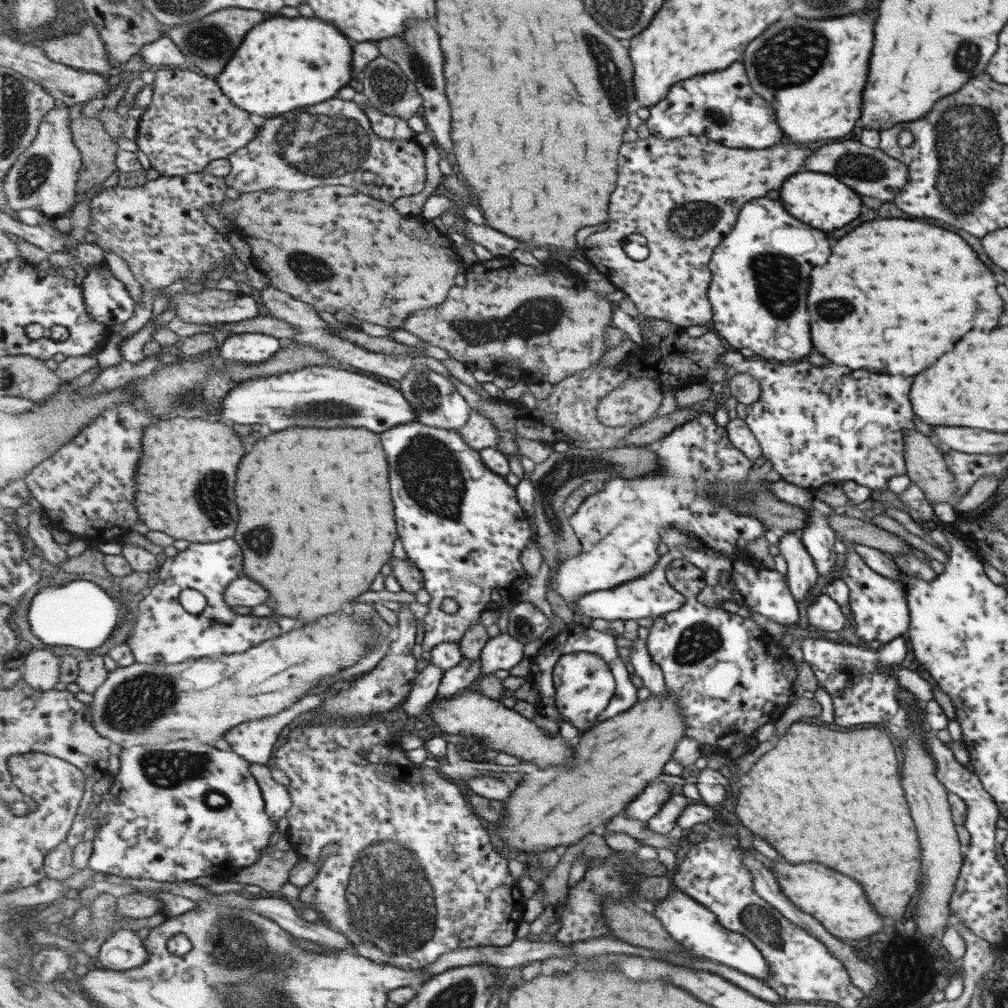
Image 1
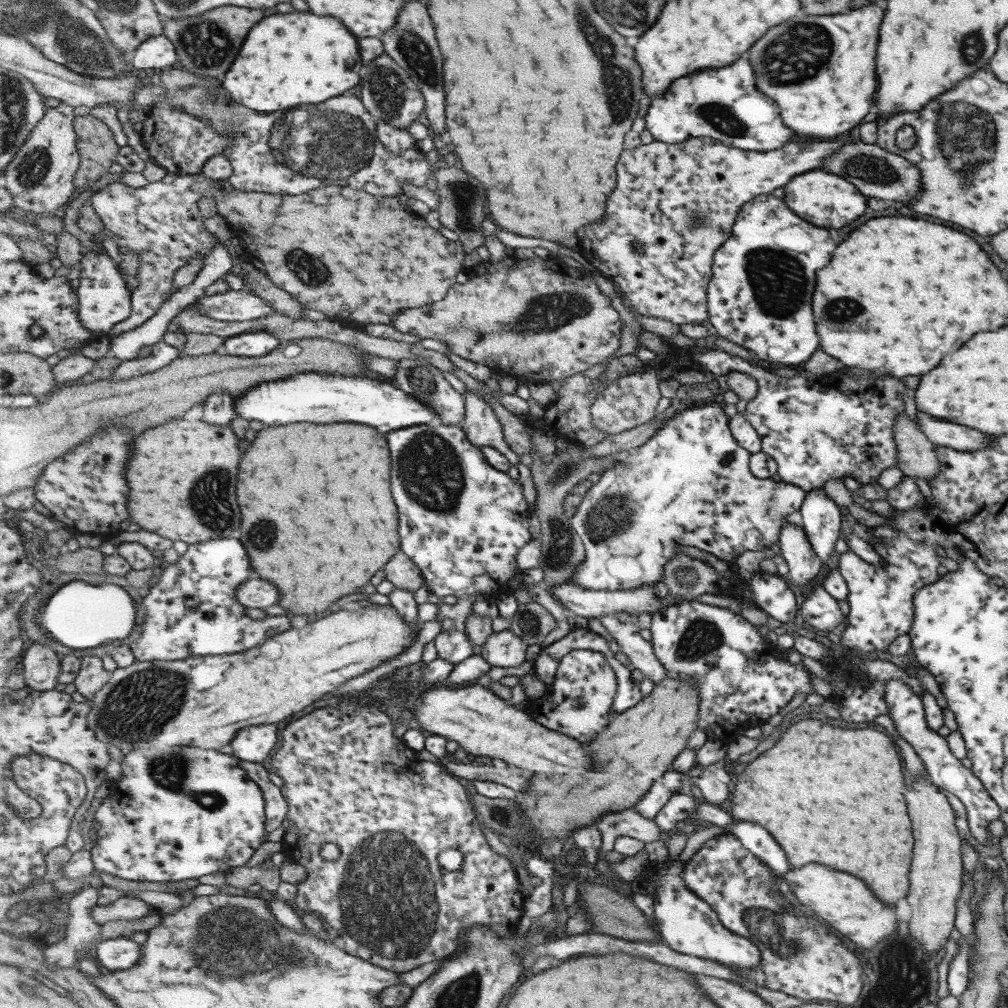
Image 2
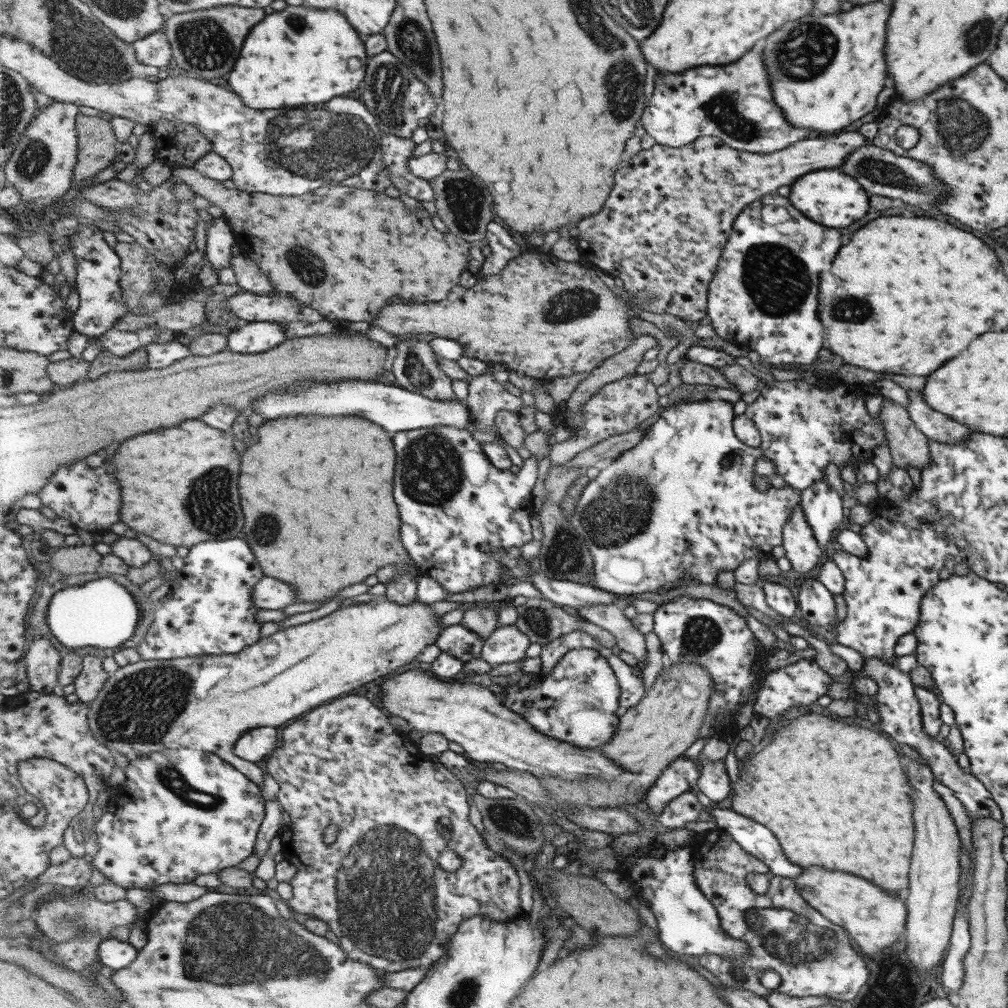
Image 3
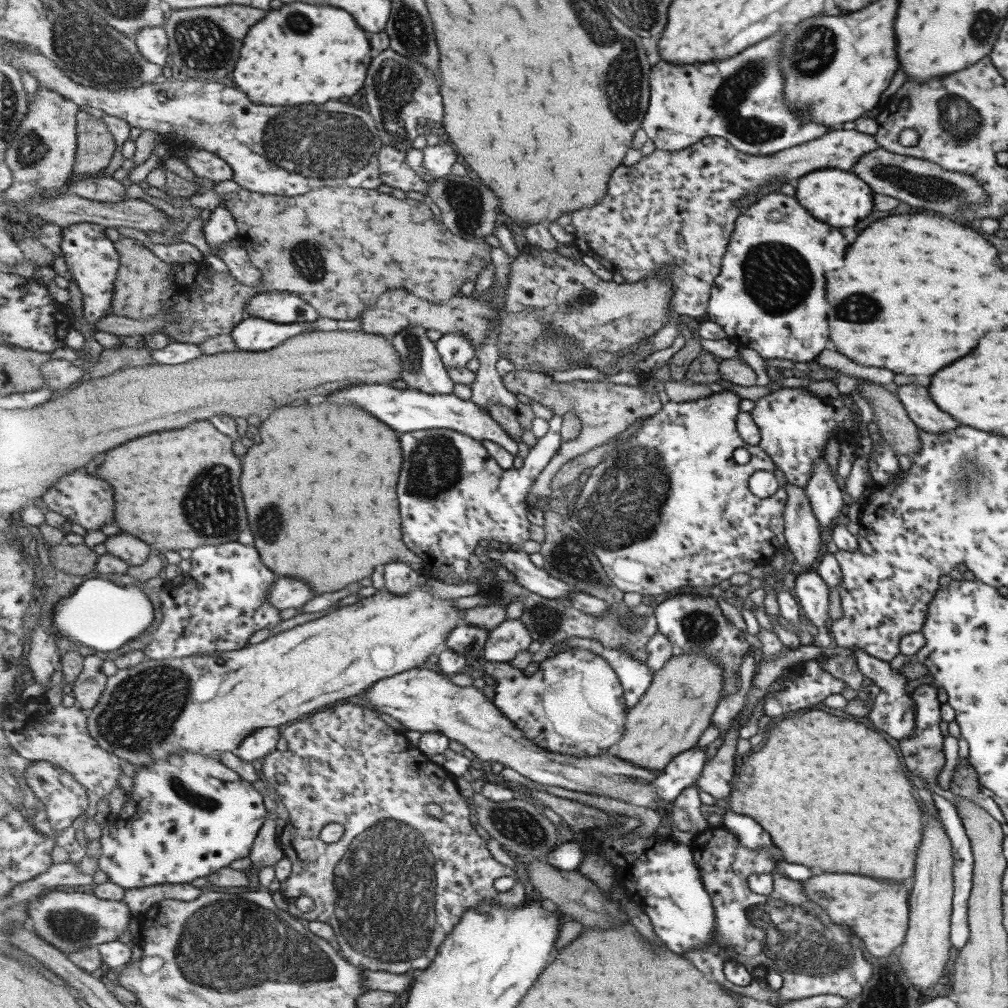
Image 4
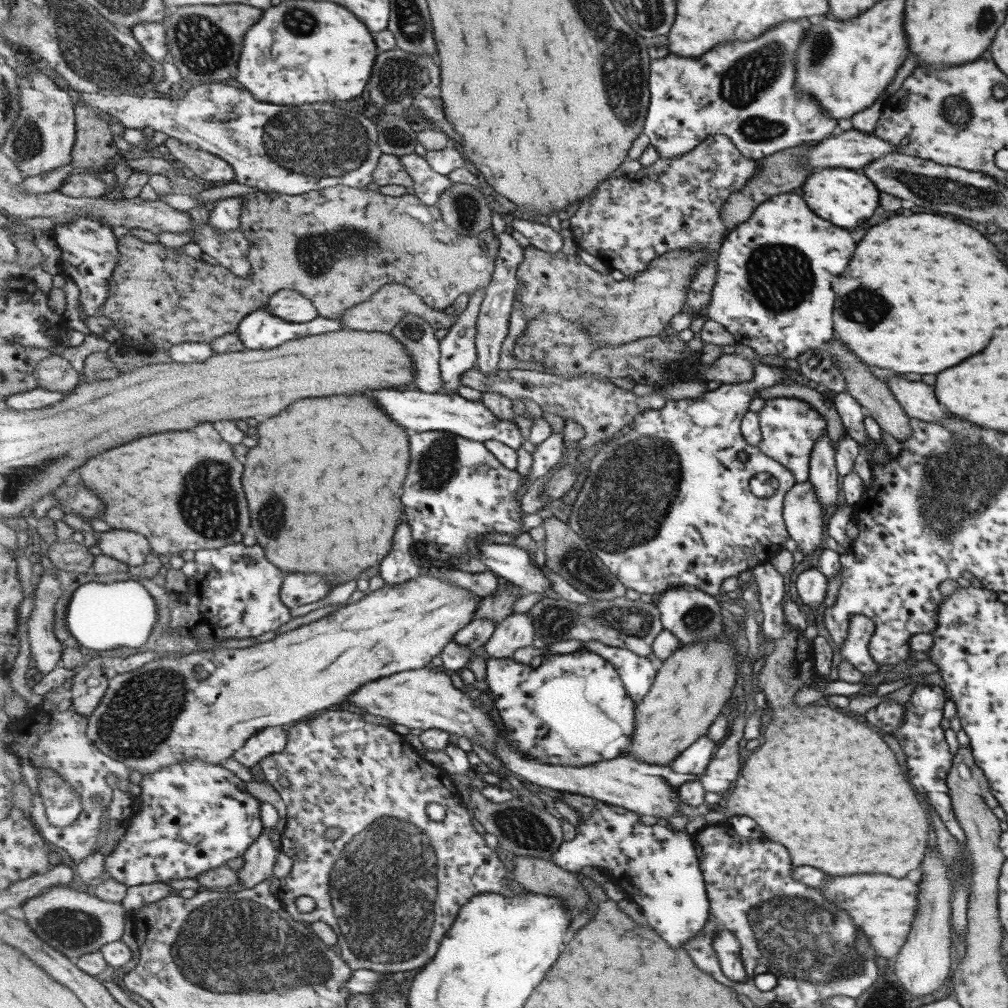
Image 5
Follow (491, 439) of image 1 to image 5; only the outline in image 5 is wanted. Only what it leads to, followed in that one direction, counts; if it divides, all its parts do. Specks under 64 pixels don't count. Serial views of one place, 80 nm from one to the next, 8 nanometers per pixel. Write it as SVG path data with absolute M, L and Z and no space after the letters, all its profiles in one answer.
M503 232L499 234L499 239L500 248L496 262L496 272L494 272L492 282L486 288L486 295L478 319L478 335L476 338L478 367L485 376L498 371L499 360L501 360L501 346L503 346L505 338L509 336L509 320L511 320L511 312L513 312L513 306L515 306L513 302L515 302L517 285L519 284L518 270L525 261L525 249L511 234Z

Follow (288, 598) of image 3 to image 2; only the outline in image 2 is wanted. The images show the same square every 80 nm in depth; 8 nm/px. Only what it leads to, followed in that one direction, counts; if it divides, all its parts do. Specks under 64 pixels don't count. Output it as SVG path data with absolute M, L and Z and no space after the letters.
M252 578L240 584L236 595L240 603L249 608L271 608L281 602L279 588L263 578Z

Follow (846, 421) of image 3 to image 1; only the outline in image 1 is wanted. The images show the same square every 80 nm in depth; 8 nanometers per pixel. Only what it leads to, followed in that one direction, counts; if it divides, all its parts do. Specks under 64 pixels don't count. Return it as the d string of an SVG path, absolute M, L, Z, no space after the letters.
M729 350L720 362L729 368L734 368L737 373L747 373L753 376L760 385L760 396L752 405L746 405L747 424L752 428L753 436L757 439L762 456L771 464L771 470L777 472L780 480L785 483L797 485L799 488L813 491L823 484L839 484L844 480L852 480L855 484L865 486L871 490L887 490L887 480L891 476L905 474L905 462L903 461L902 434L913 429L913 413L907 392L911 386L911 378L907 376L883 376L877 372L853 371L846 366L830 364L828 367L813 367L813 364L806 362L779 363L769 359L758 357L746 358L738 350Z

